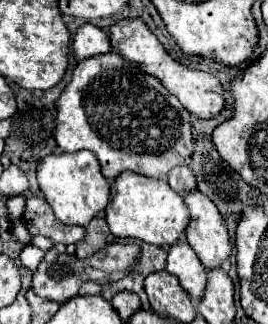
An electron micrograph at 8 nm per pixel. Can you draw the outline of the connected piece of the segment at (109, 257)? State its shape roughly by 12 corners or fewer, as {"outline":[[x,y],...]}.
{"outline":[[109,243],[77,259],[53,247],[33,273],[33,289],[65,303],[85,281],[127,277],[139,245]]}

